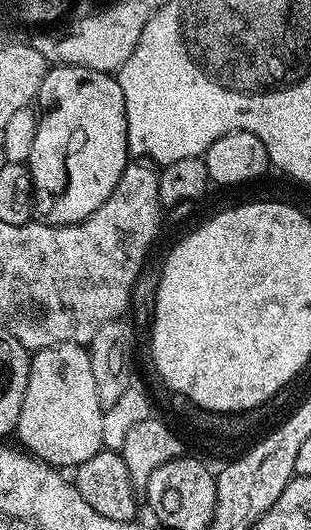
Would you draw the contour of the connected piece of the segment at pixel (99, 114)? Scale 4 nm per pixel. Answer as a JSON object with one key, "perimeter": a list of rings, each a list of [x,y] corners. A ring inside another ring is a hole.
{"perimeter":[[[66,64],[48,67],[37,100],[47,109],[39,116],[37,138],[33,138],[29,161],[34,211],[40,221],[52,226],[79,224],[88,220],[107,201],[109,194],[113,194],[129,163],[125,94],[114,75]]]}

